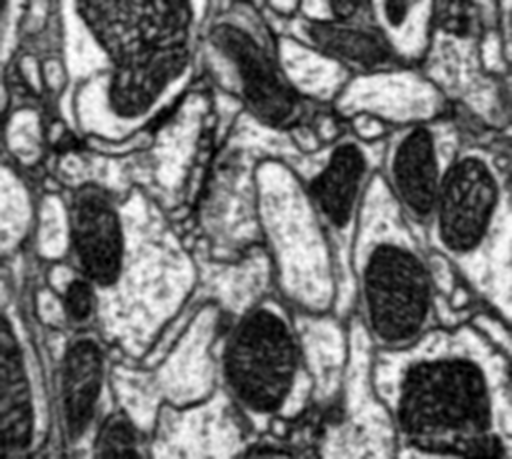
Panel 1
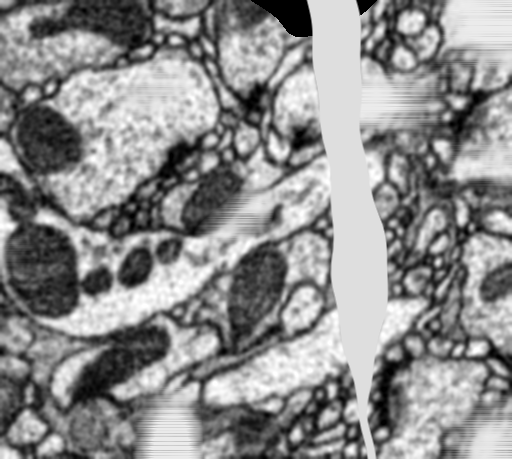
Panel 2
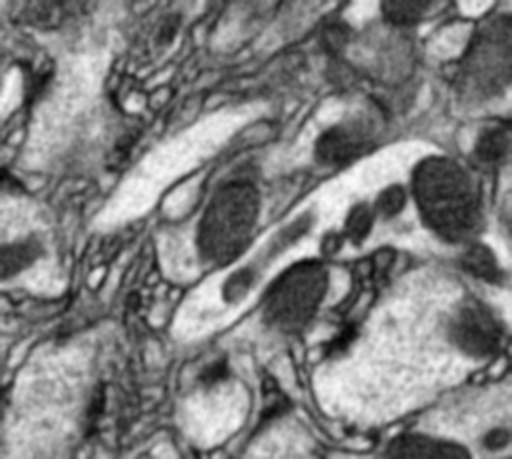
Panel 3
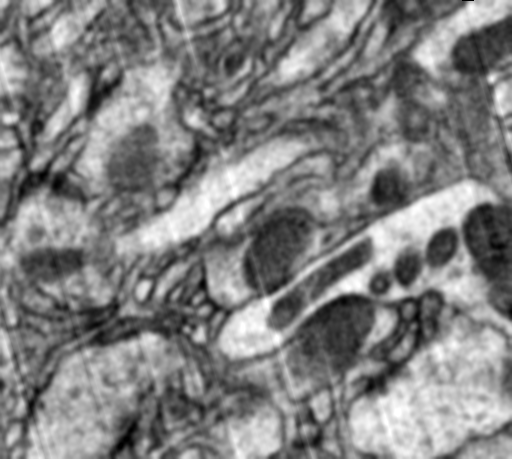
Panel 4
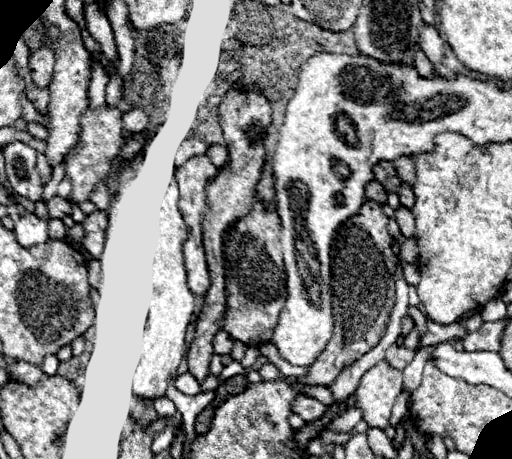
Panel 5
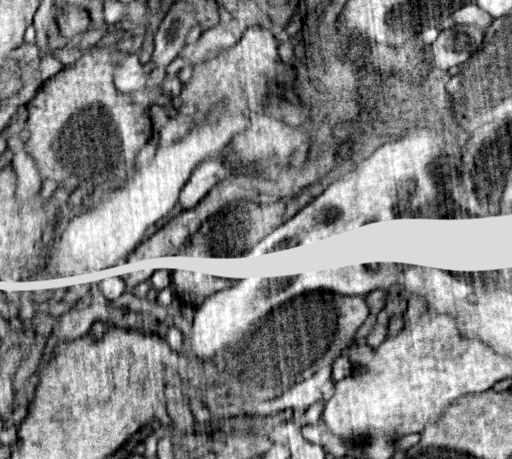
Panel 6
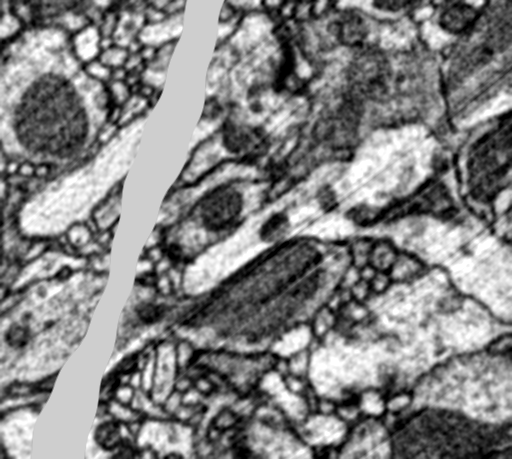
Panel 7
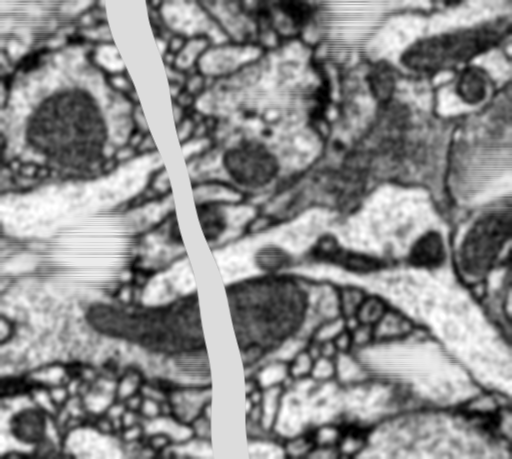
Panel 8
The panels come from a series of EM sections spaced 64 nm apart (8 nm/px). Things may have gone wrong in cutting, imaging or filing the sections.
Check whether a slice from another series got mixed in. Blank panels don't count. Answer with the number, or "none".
1

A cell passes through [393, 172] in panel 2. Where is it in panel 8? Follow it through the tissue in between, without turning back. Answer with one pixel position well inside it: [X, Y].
[104, 392]

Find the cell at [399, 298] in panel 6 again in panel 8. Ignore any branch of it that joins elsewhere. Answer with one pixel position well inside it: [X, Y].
[371, 311]

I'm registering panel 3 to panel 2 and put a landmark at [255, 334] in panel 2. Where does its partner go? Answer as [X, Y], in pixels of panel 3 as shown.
[230, 170]

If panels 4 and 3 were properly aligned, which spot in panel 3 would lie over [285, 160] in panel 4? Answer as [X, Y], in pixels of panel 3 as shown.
[224, 133]

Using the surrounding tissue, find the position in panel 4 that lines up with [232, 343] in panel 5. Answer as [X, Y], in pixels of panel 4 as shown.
[199, 289]

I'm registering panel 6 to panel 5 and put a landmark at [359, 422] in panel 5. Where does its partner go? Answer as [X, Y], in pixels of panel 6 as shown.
[203, 454]

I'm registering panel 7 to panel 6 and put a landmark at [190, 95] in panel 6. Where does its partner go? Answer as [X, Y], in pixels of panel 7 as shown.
[153, 70]

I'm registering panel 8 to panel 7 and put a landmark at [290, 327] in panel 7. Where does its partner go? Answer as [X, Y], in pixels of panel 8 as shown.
[268, 358]

